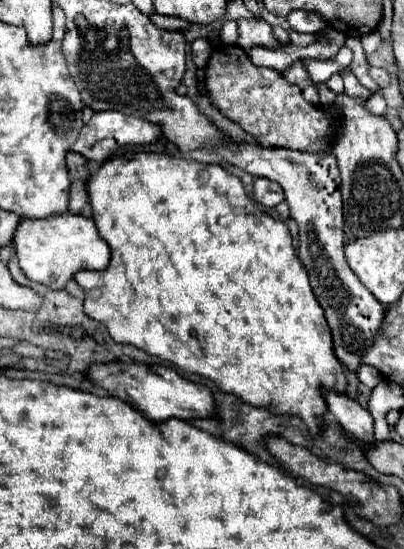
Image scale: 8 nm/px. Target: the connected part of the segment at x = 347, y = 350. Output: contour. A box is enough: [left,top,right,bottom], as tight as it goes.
[216,143,384,371]

